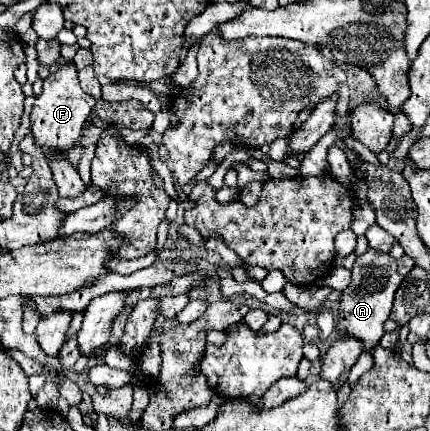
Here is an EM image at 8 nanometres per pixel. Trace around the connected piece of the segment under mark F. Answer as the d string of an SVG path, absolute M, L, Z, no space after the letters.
M61 63L57 71L53 71L43 81L43 91L37 97L31 111L31 131L35 135L35 143L43 149L43 153L51 151L67 151L81 135L81 127L89 117L95 101L81 89L77 81L77 69L73 63Z

